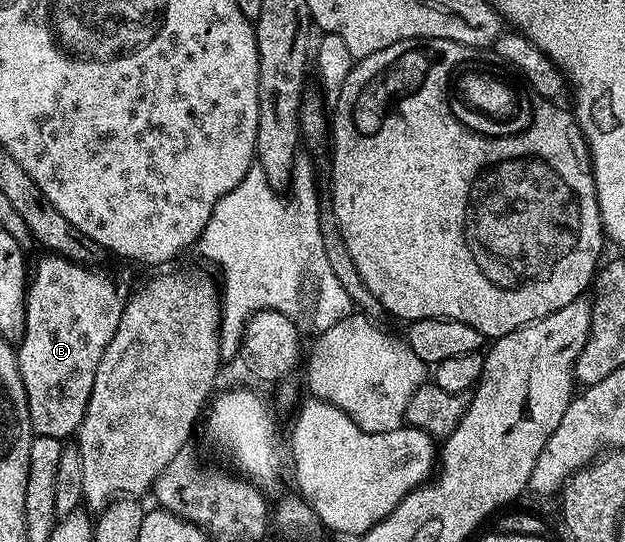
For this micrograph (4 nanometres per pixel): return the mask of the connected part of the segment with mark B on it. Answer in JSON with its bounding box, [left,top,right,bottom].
[16,255,124,439]

